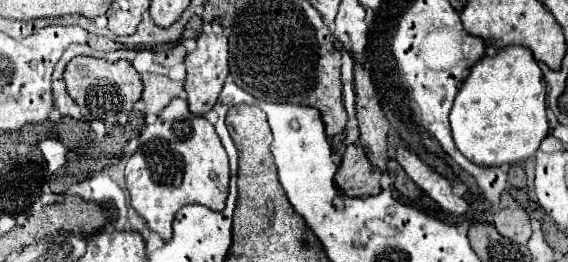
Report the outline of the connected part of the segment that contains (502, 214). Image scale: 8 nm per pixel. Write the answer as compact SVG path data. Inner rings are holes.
M507 191L501 195L499 209L495 211L493 217L495 217L493 225L503 237L515 243L525 243L531 237L529 215L519 207L519 203Z

